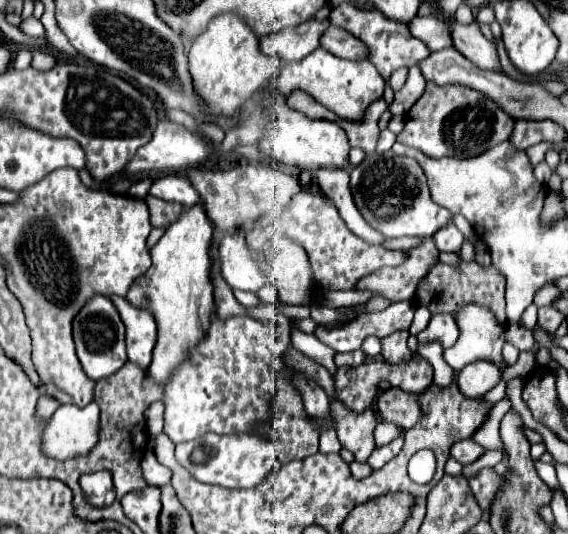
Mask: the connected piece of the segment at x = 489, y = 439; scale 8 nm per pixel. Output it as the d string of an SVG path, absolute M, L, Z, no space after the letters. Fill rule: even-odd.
M506 395L502 401L498 401L498 403L494 405L494 409L490 411L488 421L482 425L482 429L480 429L478 433L474 433L474 441L480 443L480 445L484 445L486 449L490 447L490 449L496 449L496 451L502 451L502 453L504 453L502 439L500 439L500 433L498 433L498 425L500 425L502 415L504 415L506 411L510 411L510 409L512 409L512 403L510 403L510 399L508 399L508 395Z

